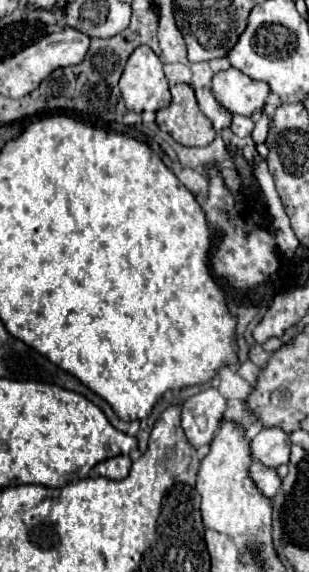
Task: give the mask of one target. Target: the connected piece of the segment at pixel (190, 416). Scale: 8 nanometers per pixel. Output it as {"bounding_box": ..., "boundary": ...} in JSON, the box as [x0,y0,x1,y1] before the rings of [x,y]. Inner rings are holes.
{"bounding_box":[181,388,225,448],"boundary":[[[207,388],[183,402],[181,426],[191,446],[201,448],[209,444],[223,420],[225,398],[217,388]]]}

